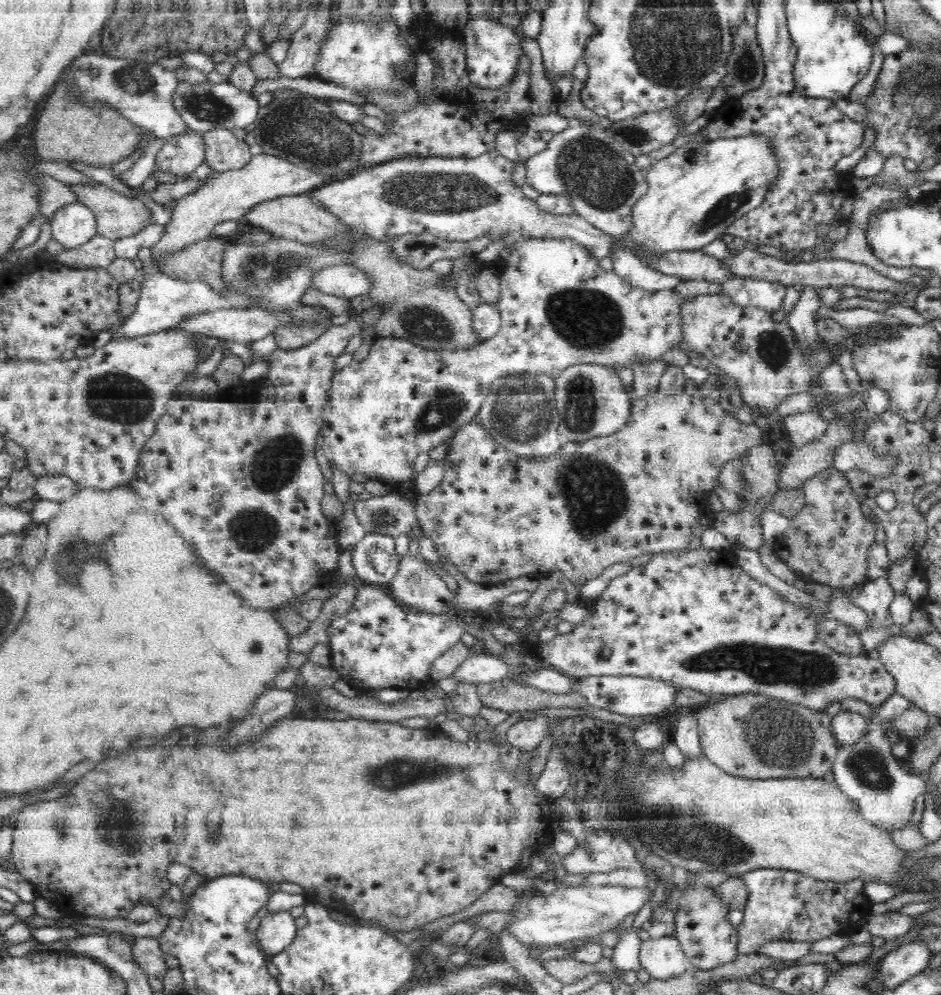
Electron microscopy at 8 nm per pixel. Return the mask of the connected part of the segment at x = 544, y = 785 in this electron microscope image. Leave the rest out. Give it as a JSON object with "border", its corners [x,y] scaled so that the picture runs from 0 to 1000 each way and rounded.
{"border":[[[587,748],[579,772],[571,782],[569,792],[580,802],[592,805],[599,801],[605,791],[606,776],[603,772],[603,764],[594,756],[592,748]]]}

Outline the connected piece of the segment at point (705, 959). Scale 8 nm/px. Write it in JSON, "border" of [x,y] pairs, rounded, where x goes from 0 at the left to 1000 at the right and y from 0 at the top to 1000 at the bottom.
{"border":[[[733,888],[727,898],[726,894],[722,896],[724,901],[721,907],[717,907],[722,915],[717,917],[716,922],[718,926],[716,942],[723,947],[725,955],[738,974],[757,975],[778,967],[784,959],[785,938],[783,932],[772,924],[772,919],[776,914],[762,901],[761,894]]]}

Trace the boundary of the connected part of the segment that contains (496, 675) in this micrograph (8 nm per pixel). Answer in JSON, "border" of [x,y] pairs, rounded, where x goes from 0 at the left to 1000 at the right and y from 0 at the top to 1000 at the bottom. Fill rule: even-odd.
{"border":[[[504,651],[498,661],[479,677],[479,680],[485,685],[516,687],[538,681],[541,676],[539,669],[538,664],[529,662],[526,657]]]}

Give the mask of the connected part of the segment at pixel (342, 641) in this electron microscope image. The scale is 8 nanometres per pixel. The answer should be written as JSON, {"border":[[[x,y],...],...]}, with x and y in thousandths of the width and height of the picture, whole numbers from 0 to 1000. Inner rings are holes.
{"border":[[[388,586],[378,593],[377,603],[371,615],[366,619],[357,620],[351,625],[348,630],[348,640],[351,642],[352,653],[352,671],[357,673],[360,677],[360,681],[368,684],[376,692],[385,695],[390,694],[404,694],[406,691],[425,691],[437,693],[446,693],[450,689],[457,684],[456,683],[456,671],[461,667],[461,663],[464,663],[468,658],[476,654],[480,649],[489,646],[492,637],[492,632],[486,626],[475,623],[472,618],[452,617],[452,615],[438,614],[434,610],[426,608],[420,602],[417,602],[403,588]]]}

